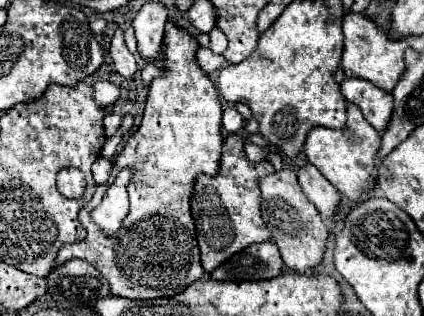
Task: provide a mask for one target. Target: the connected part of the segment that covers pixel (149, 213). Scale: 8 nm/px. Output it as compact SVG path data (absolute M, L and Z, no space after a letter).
M169 19L163 37L163 75L151 81L143 121L113 161L117 171L111 171L119 173L123 167L133 167L137 171L129 183L131 211L113 237L107 237L97 227L89 229L89 211L99 205L105 193L105 185L99 185L93 199L79 213L79 221L87 229L87 237L79 243L61 247L55 261L55 265L61 265L73 257L87 259L109 281L111 293L117 297L171 297L185 291L205 273L199 261L189 197L193 181L199 173L215 175L219 169L223 109L209 75L205 75L205 71L197 65L197 49L199 43L195 35Z

